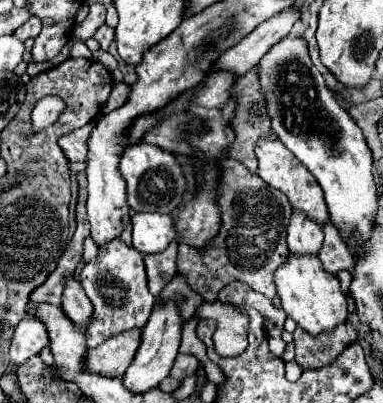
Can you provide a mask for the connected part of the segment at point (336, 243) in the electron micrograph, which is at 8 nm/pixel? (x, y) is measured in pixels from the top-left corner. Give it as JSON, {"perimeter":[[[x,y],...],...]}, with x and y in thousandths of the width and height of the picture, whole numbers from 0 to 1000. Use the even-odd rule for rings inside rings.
{"perimeter":[[[849,558],[843,578],[849,578],[849,593],[843,593],[843,613],[833,623],[833,643],[849,663],[849,672],[875,682],[890,667],[916,667],[922,633],[901,613],[901,598],[896,598],[885,568],[875,558]]]}

